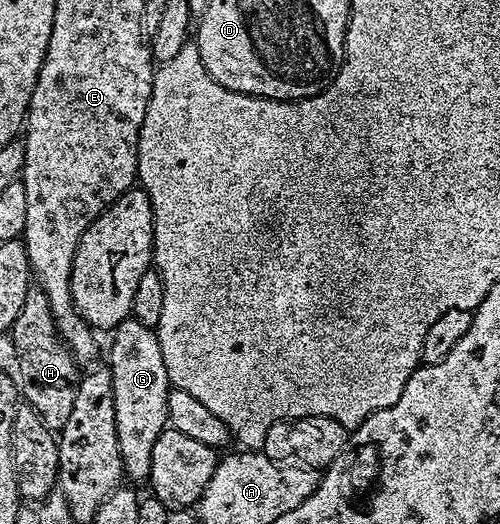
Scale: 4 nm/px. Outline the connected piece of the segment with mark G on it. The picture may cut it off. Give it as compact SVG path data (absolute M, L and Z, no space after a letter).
M129 316L115 327L110 338L109 369L113 380L113 408L117 420L117 444L121 448L123 473L128 479L146 483L151 477L153 444L157 444L157 436L161 436L161 432L169 426L169 392L173 387L169 372L165 372L159 335L152 327Z

